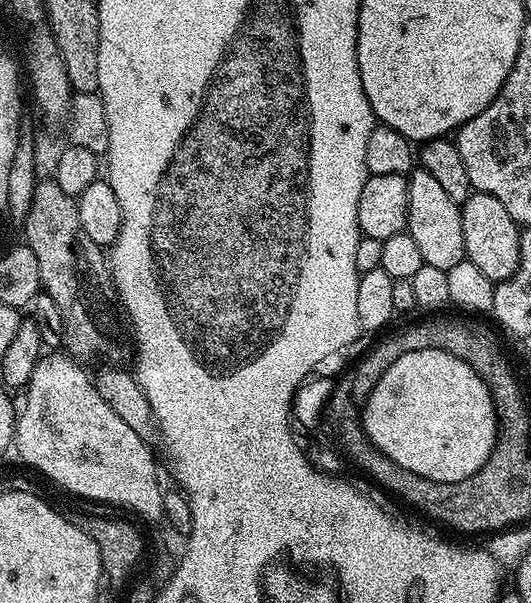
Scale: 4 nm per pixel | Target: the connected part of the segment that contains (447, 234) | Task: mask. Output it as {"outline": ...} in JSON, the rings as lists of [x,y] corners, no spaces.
{"outline":[[[416,167],[407,176],[409,186],[409,210],[407,211],[407,227],[405,231],[417,242],[421,250],[421,258],[424,264],[437,266],[437,270],[446,272],[465,259],[465,234],[461,226],[463,210],[461,205],[449,198],[449,193],[442,188],[429,174],[429,170]]]}

